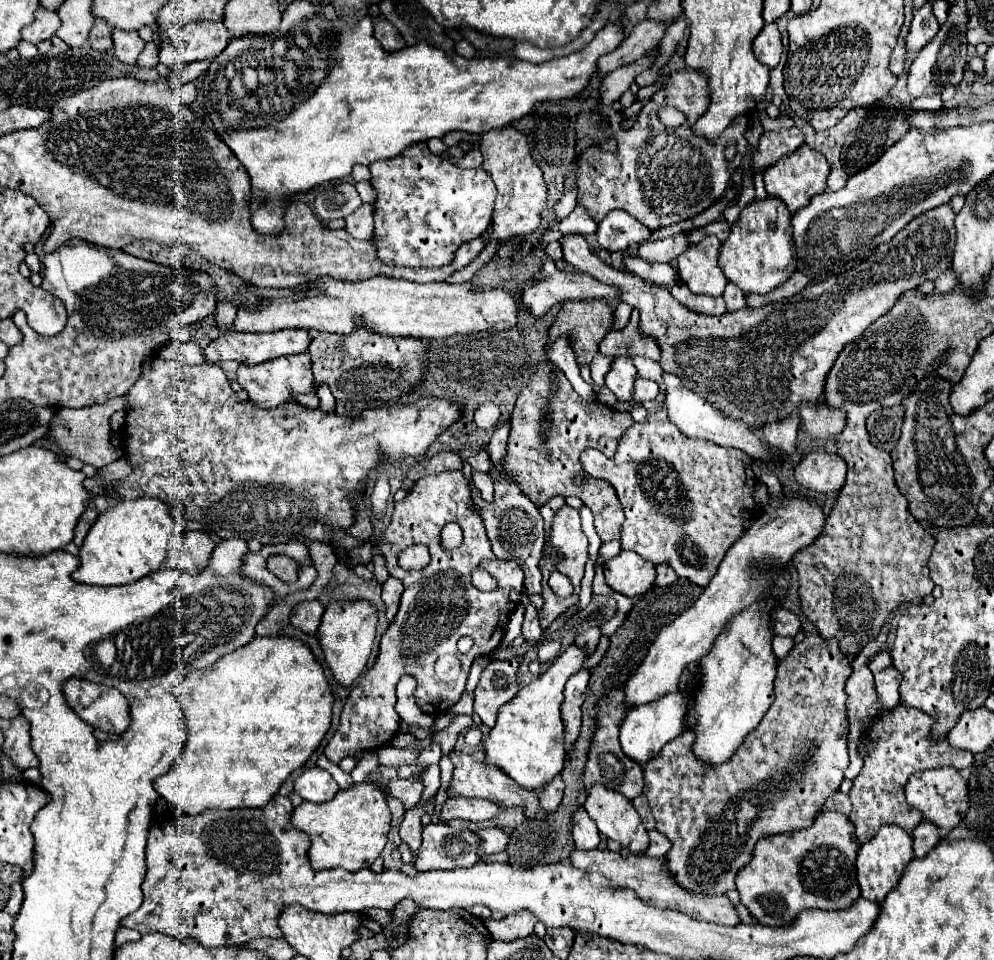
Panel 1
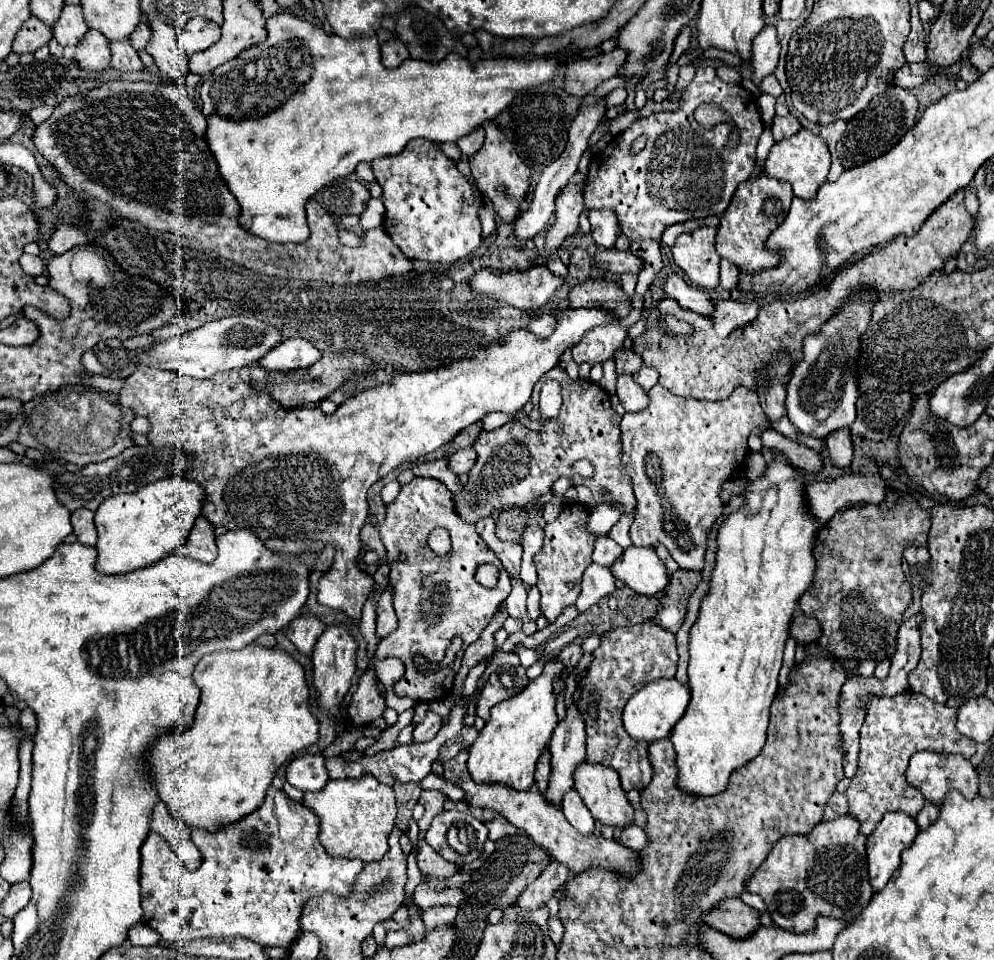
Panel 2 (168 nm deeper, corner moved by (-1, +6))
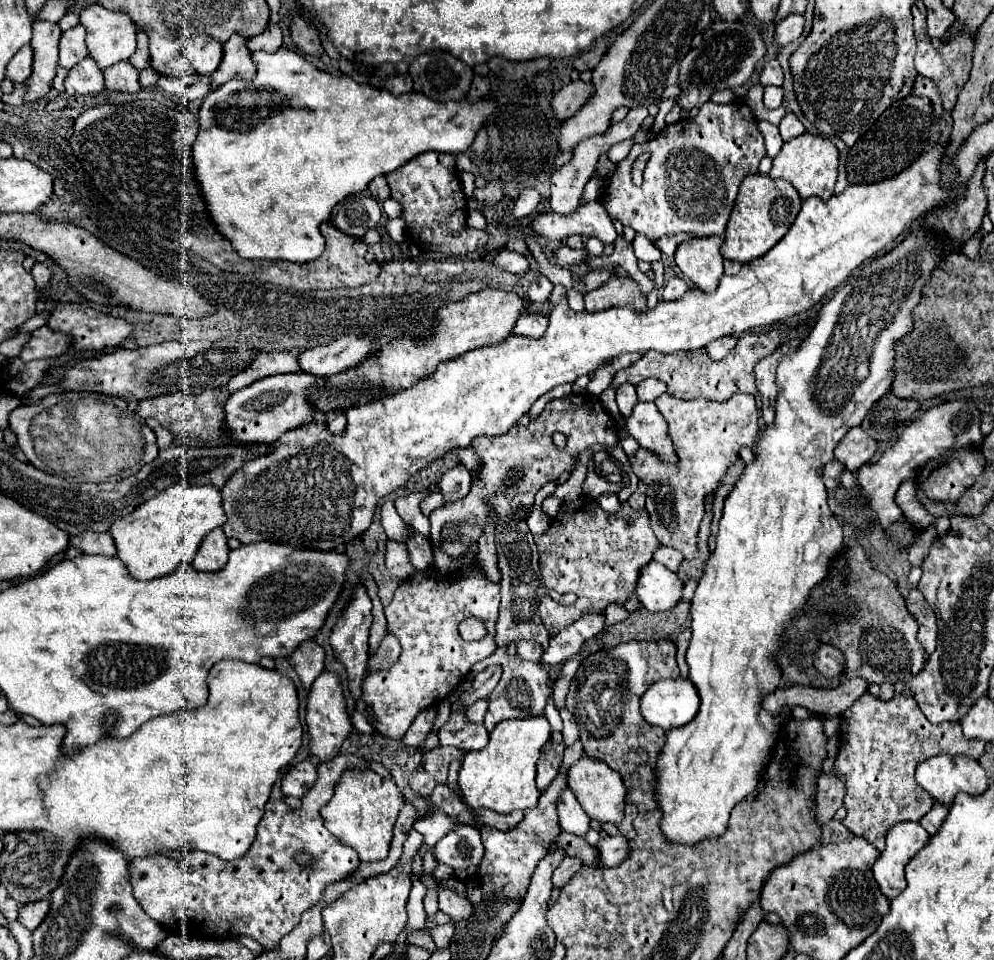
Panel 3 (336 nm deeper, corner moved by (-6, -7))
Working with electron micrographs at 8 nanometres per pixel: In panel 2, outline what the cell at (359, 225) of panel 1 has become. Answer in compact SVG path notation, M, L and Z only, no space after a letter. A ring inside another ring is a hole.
M371 198L367 210L361 214L361 228L363 230L371 230L371 228L377 228L383 224L383 218L385 218L385 206L381 202L381 198Z

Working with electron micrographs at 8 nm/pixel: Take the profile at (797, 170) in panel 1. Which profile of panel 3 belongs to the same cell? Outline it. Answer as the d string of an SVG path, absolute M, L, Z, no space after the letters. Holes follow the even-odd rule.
M802 133L800 137L794 137L784 143L782 151L774 157L774 165L770 169L772 179L786 179L792 183L792 187L798 191L802 199L808 197L820 197L820 199L830 199L834 191L838 175L838 149L832 141L822 139L820 135L812 133Z

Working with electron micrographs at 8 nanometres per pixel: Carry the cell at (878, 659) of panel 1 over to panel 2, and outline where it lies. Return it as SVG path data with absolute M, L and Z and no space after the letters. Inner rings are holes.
M863 660L863 662L859 662L855 668L847 670L847 678L851 678L851 676L871 678L871 676L873 676L873 670L875 670L875 662L873 662L873 660Z

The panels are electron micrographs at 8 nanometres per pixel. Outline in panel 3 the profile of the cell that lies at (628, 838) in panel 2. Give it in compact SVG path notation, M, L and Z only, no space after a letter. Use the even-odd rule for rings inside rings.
M622 835L600 839L596 847L600 851L600 861L604 867L618 867L620 859L626 859L626 853L630 851L628 839Z

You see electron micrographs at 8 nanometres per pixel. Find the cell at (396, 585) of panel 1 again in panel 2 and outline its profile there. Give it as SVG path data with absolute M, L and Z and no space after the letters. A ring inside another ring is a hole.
M385 588L377 600L377 636L379 638L385 638L397 628L397 616L391 606L391 598L393 598L391 590Z

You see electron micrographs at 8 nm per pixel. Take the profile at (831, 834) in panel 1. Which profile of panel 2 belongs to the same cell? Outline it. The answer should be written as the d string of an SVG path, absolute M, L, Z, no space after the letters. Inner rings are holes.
M839 816L831 822L821 822L809 836L785 836L773 846L767 860L757 868L755 876L747 882L747 890L751 894L759 894L767 904L773 922L789 932L799 934L811 932L817 916L829 916L851 924L873 896L867 874L865 842L867 838L859 834L859 822L851 816Z

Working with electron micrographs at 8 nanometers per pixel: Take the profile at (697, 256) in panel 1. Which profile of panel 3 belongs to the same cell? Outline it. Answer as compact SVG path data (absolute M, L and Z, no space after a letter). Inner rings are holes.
M698 237L678 245L674 253L676 265L686 279L690 279L702 293L712 293L718 287L718 281L724 273L720 245L722 237Z

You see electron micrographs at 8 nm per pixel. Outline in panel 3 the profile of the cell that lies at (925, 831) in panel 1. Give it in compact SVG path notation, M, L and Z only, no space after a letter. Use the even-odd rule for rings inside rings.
M936 803L936 805L926 813L926 817L920 819L920 825L928 831L928 835L934 835L934 833L940 829L940 825L944 823L946 815L948 815L948 807Z

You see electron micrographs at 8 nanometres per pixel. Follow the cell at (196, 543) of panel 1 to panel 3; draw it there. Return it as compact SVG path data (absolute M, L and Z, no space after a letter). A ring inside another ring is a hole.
M216 527L202 539L192 565L198 571L218 571L226 565L226 561L228 561L226 535L224 531L220 531L220 527Z

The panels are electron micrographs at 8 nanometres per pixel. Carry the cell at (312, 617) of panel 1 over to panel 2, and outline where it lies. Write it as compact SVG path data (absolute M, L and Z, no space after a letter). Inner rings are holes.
M299 616L299 618L295 618L289 624L285 636L297 646L297 650L301 654L311 656L313 646L319 640L319 636L323 634L323 630L325 630L325 626L317 618L313 618L313 616Z

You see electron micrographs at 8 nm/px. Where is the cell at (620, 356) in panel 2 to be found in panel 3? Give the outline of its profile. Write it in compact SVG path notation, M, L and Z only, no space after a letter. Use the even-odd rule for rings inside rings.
M624 383L618 387L616 391L616 403L618 403L618 409L622 413L622 417L630 415L632 407L638 403L638 397L636 397L636 387L632 383Z

